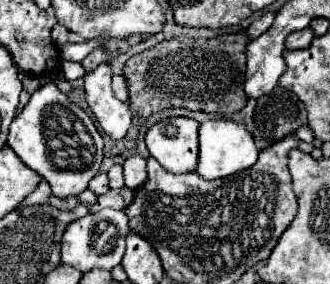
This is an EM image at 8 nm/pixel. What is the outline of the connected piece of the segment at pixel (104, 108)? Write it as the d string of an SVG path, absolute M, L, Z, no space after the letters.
M100 64L93 73L85 76L83 88L86 90L86 100L102 130L108 136L120 140L128 134L132 116L130 116L130 108L114 96L111 86L112 77L109 64Z

